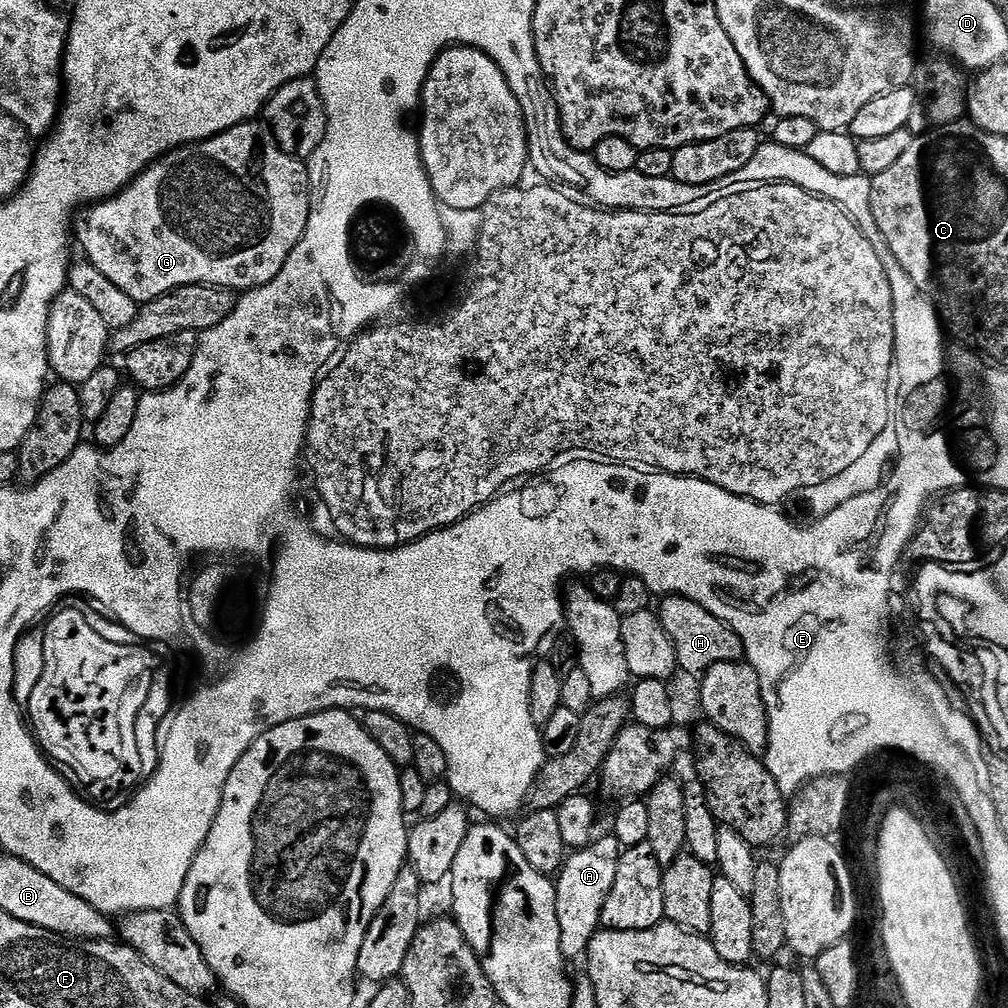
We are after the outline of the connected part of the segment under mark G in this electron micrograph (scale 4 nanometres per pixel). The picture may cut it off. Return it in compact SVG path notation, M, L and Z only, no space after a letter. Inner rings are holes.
M260 122L239 124L222 134L212 136L208 140L200 140L196 144L185 144L182 148L175 148L161 156L141 176L137 176L131 184L108 200L101 200L87 209L88 217L85 220L77 219L74 224L74 236L84 247L87 263L93 264L118 290L130 294L139 305L148 304L175 288L190 286L191 284L217 284L220 288L233 290L251 290L266 286L280 273L282 266L286 266L286 258L298 246L302 234L308 228L308 215L312 209L312 193L308 183L308 165L299 156L291 156L289 152L280 149L280 143L272 134L272 129Z

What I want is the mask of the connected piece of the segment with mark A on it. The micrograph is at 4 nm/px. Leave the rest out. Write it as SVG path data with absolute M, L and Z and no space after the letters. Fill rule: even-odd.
M600 834L585 848L575 849L560 867L554 883L560 945L565 961L572 962L579 956L581 959L587 953L596 933L601 931L602 906L606 906L606 898L610 898L610 889L614 887L614 877L618 874L621 851L616 836Z

